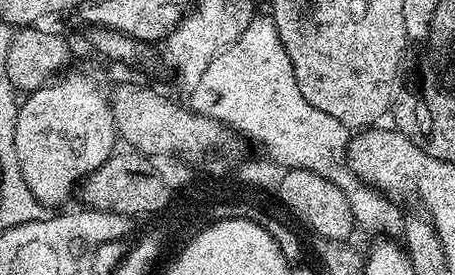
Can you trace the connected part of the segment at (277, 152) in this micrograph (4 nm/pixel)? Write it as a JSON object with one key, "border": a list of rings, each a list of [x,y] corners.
{"border":[[[255,17],[244,29],[241,37],[231,47],[225,47],[221,53],[204,69],[204,77],[189,92],[188,97],[197,104],[200,115],[214,121],[226,120],[241,127],[259,142],[261,154],[279,163],[282,169],[308,169],[312,173],[320,173],[332,185],[336,185],[348,197],[348,205],[352,205],[352,217],[355,228],[359,232],[367,231],[370,235],[382,235],[387,231],[390,235],[401,236],[404,231],[404,215],[393,207],[385,194],[379,193],[374,187],[363,183],[353,174],[347,163],[347,147],[352,138],[351,132],[336,117],[328,117],[328,113],[320,113],[316,105],[308,105],[304,101],[304,93],[300,93],[300,85],[296,85],[296,73],[292,69],[292,61],[280,41],[280,33],[276,29],[273,18]]]}

